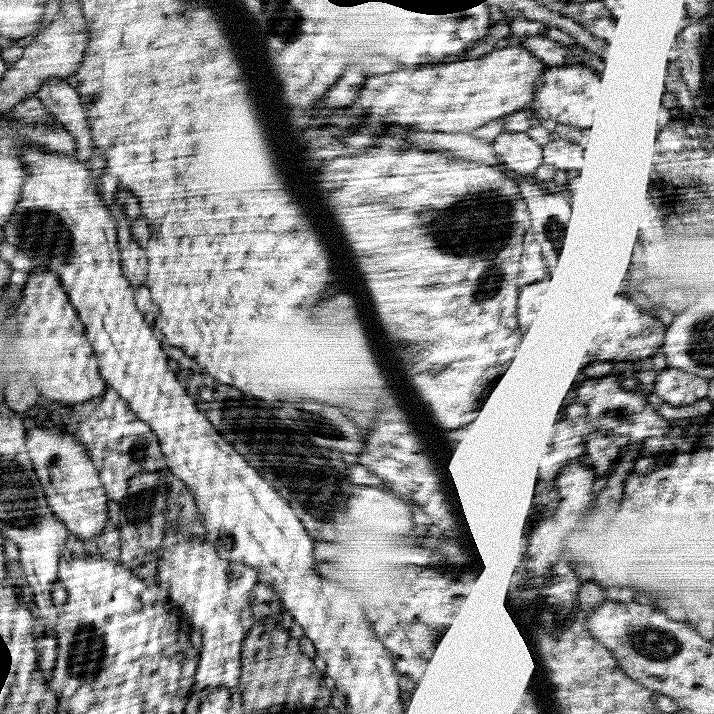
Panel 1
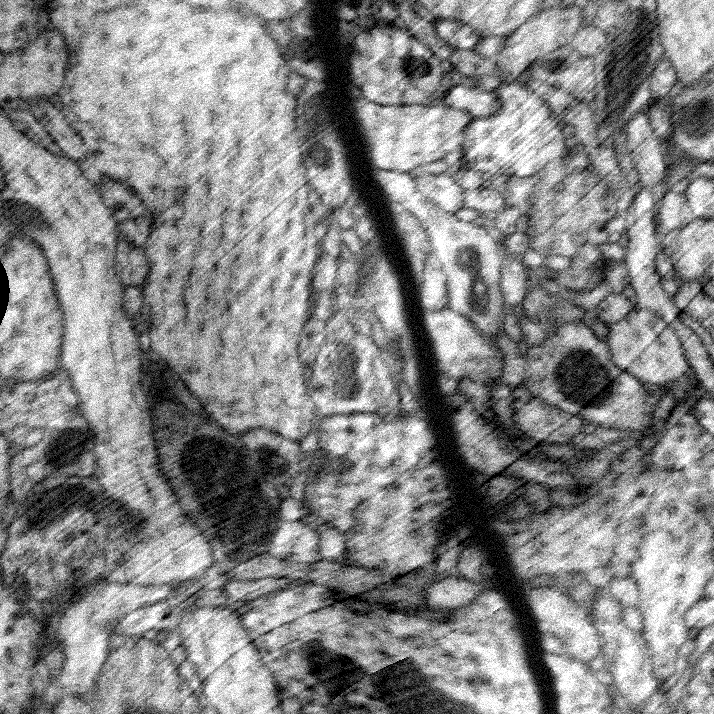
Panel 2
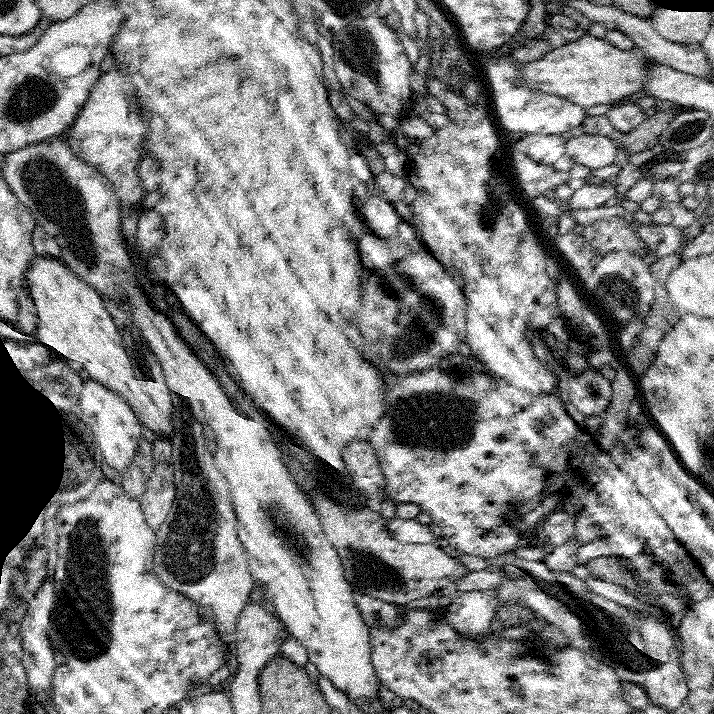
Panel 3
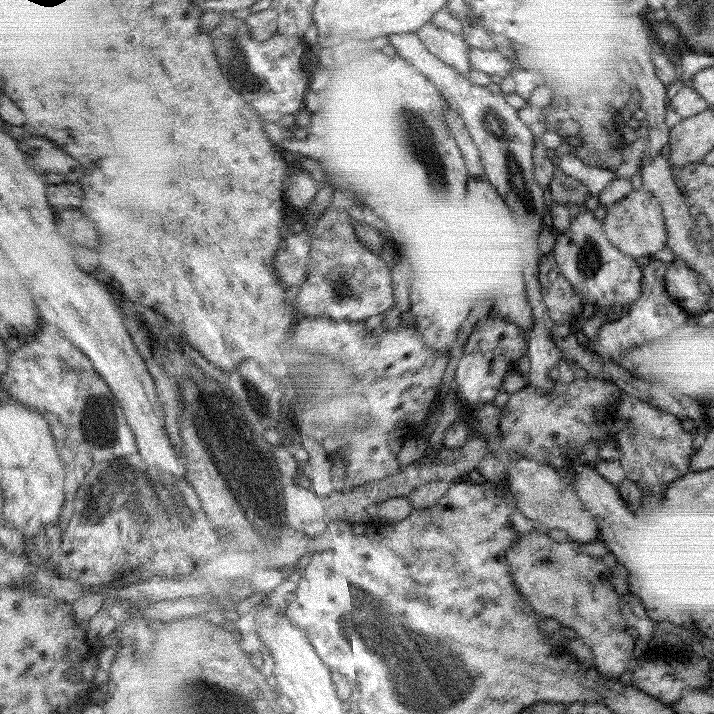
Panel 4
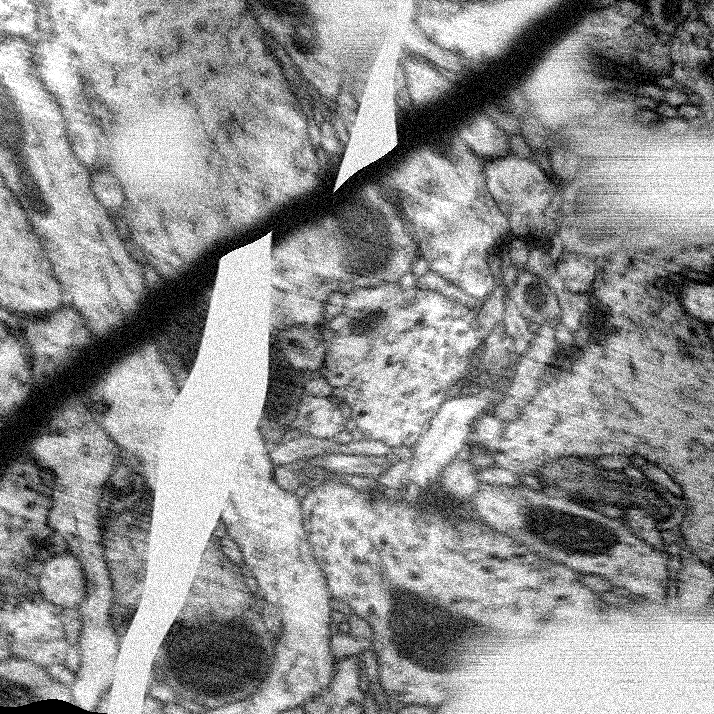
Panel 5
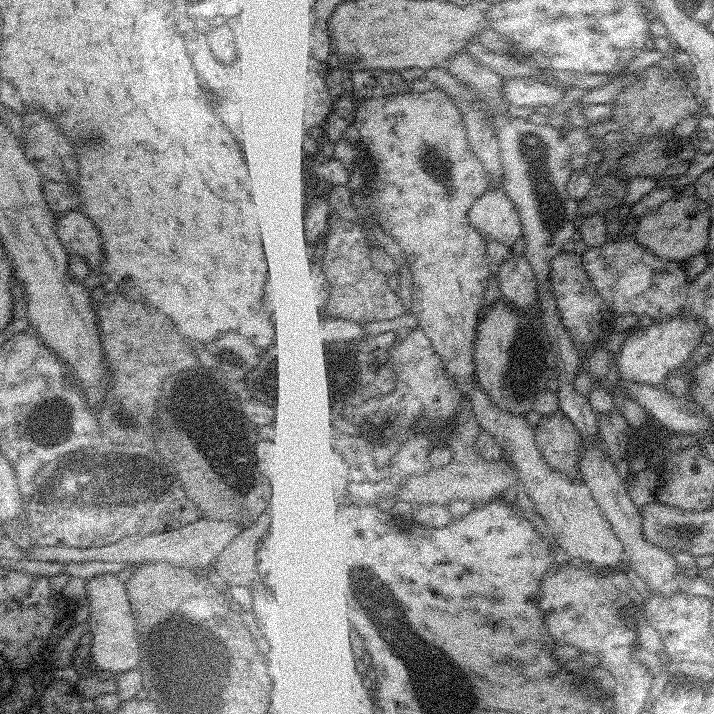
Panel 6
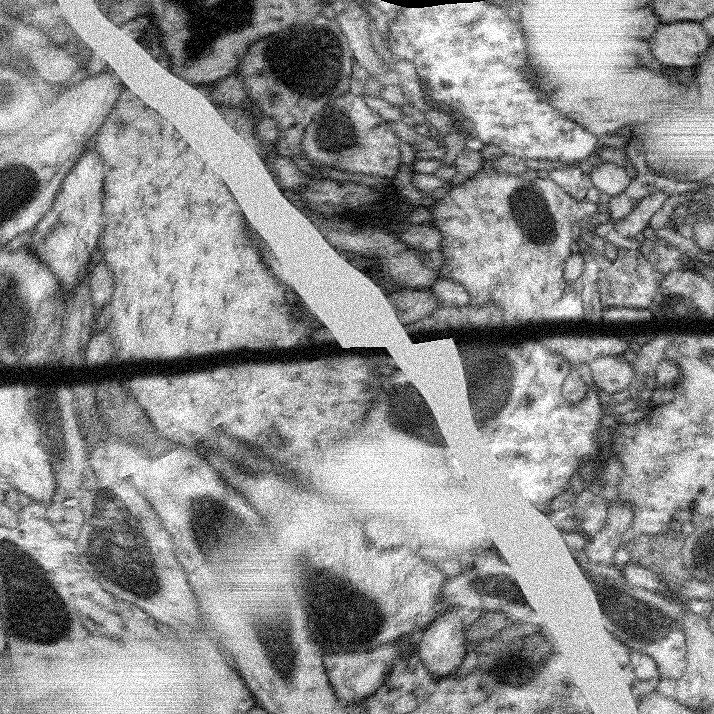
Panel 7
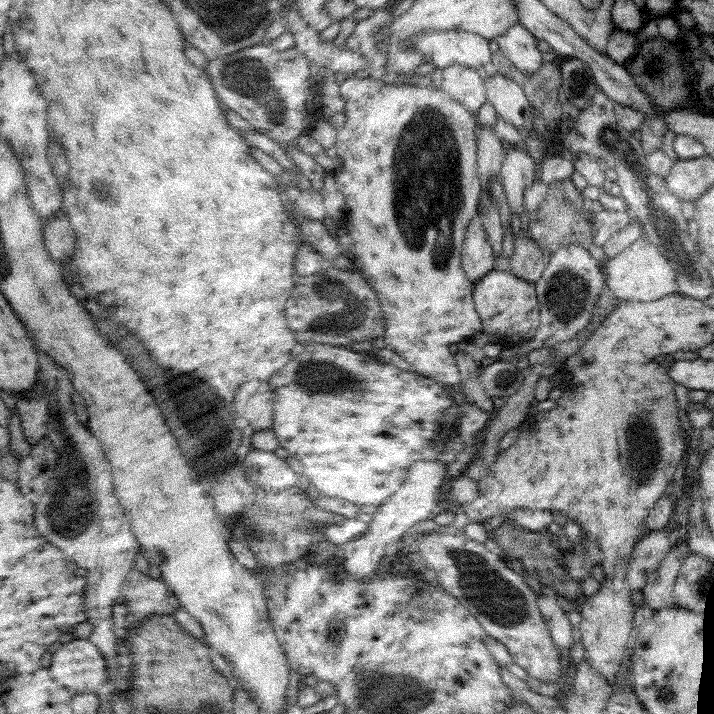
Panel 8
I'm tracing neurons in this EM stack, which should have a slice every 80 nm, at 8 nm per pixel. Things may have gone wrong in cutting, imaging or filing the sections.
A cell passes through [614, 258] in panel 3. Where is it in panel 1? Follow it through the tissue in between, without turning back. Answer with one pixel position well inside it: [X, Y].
[708, 337]

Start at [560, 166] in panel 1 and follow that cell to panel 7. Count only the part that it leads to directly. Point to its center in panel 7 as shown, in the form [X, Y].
[610, 179]

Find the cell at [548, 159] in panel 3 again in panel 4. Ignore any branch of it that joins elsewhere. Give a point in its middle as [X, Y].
[449, 48]

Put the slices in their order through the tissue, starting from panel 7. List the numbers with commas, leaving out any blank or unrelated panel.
7, 3, 8, 5, 1, 2, 4, 6

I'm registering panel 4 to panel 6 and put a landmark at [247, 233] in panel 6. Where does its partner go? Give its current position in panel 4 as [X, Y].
[253, 206]

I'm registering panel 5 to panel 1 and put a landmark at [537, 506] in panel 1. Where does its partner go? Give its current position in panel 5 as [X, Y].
[459, 375]

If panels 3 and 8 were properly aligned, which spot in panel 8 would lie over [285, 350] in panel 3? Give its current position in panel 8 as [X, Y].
[208, 322]

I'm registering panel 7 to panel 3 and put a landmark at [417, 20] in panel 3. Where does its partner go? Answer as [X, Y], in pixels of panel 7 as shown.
[394, 89]

